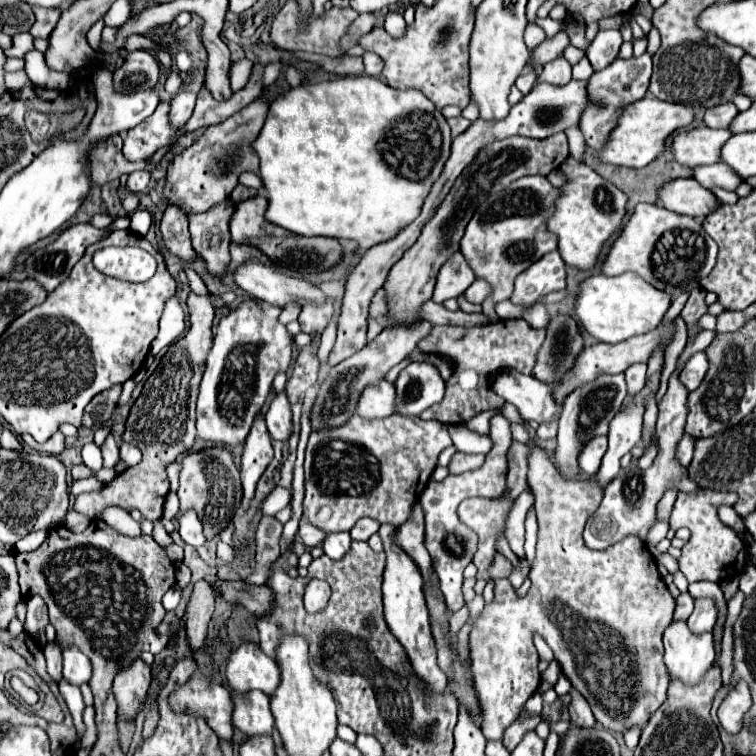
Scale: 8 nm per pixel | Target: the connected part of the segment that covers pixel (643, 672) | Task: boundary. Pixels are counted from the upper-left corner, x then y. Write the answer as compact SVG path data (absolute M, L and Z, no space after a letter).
M528 443L530 447L530 455L528 455L528 485L530 489L534 491L534 497L536 497L536 503L534 503L534 509L536 509L536 515L538 515L538 543L536 543L536 557L534 557L534 563L532 563L532 569L530 569L530 581L532 581L532 587L528 591L526 597L516 597L512 585L508 579L496 579L496 585L494 585L494 601L490 605L484 607L482 615L474 621L474 629L470 633L470 649L472 649L472 675L474 675L474 685L476 685L476 691L478 691L478 697L480 697L480 705L482 705L482 711L484 711L484 721L482 721L482 733L486 735L486 739L502 739L506 727L510 727L510 723L514 723L514 719L518 717L520 709L524 707L524 703L536 693L541 677L537 671L537 665L539 663L539 657L537 650L534 646L534 633L542 635L542 639L550 645L550 649L554 651L554 657L556 661L560 663L560 669L562 673L568 677L568 681L572 683L572 687L590 703L592 707L592 713L596 717L598 723L602 723L606 729L610 731L624 731L628 727L644 727L650 719L650 715L664 703L666 699L666 689L668 689L668 683L670 683L670 675L666 671L666 665L662 661L662 655L664 655L664 647L662 647L662 631L672 623L672 615L674 615L674 607L676 607L676 601L674 597L670 595L666 583L662 581L662 575L656 567L656 561L652 557L650 551L646 551L646 545L642 543L640 537L636 535L630 535L618 543L614 543L612 547L604 549L604 551L594 551L594 549L588 549L584 545L584 539L582 539L582 531L584 531L584 525L588 521L588 517L598 509L600 501L602 501L602 491L598 487L598 483L594 483L592 479L588 481L566 481L558 475L558 469L554 467L552 459L546 455L546 451L534 443Z

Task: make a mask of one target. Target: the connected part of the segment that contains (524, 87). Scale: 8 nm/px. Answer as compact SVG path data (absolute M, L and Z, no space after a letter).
M528 71L528 73L522 73L518 79L516 79L516 87L526 95L530 93L530 89L534 87L536 83L536 73L534 71Z

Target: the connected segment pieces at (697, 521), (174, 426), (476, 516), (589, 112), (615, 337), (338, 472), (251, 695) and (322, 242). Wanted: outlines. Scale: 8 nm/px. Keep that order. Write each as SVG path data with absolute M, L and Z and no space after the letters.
M698 487L692 493L678 493L674 511L670 515L670 527L688 527L692 533L690 541L682 547L682 555L678 559L678 567L690 583L692 581L720 583L744 571L744 565L748 559L746 547L738 539L736 532L720 521L717 513L720 506L734 506L737 500L738 495L735 492L704 489L704 487Z
M190 293L188 311L190 311L190 329L176 343L170 345L170 349L158 363L156 371L150 375L150 381L146 383L148 401L136 401L126 419L122 441L136 445L142 451L142 461L136 467L130 467L124 473L116 475L100 491L78 495L74 511L94 519L94 517L100 517L104 507L118 505L126 511L138 509L144 519L162 517L164 497L168 495L168 489L170 489L166 467L174 463L178 455L188 453L194 445L194 439L196 439L194 409L196 409L196 397L198 397L198 383L204 373L206 355L212 349L214 307L210 303L210 297L200 297Z
M466 499L458 507L460 519L472 527L478 537L478 551L474 555L474 565L478 567L478 579L490 581L488 567L496 555L496 541L504 535L504 521L512 509L512 499Z
M644 53L640 57L632 59L616 58L610 67L596 71L588 81L586 81L586 91L588 91L588 103L586 109L580 115L580 131L584 135L584 141L590 149L602 151L606 145L606 139L618 125L618 119L622 111L632 105L634 101L642 99L648 91L648 83L653 72L652 57Z
M624 273L618 277L608 275L594 275L588 277L576 299L576 315L582 327L604 343L620 343L634 335L644 335L658 327L672 305L672 297L650 283L646 283L636 273Z
M354 415L346 427L336 427L334 431L312 431L306 447L306 497L304 497L304 517L324 533L350 531L354 523L362 517L372 517L380 523L402 525L410 517L410 507L418 501L422 489L426 487L438 455L442 449L452 445L448 427L438 421L422 421L420 417L392 415L386 419L364 419Z
M232 691L234 701L234 727L248 737L272 735L274 715L270 711L270 697L262 691L248 691L248 695L238 695Z
M258 195L254 199L242 201L230 221L230 233L232 233L232 243L248 243L254 245L256 249L260 249L274 265L280 265L284 269L292 269L292 271L308 271L310 273L320 273L326 269L332 269L334 265L340 263L344 249L340 245L338 239L330 239L330 237L302 237L302 235L294 235L292 231L286 231L278 225L266 225L264 213L268 209L268 199Z

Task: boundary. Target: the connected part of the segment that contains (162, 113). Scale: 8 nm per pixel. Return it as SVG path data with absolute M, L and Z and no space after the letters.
M160 101L156 111L144 119L140 125L130 129L124 137L124 155L130 161L146 161L150 159L160 147L168 145L176 131L168 123L170 105Z

